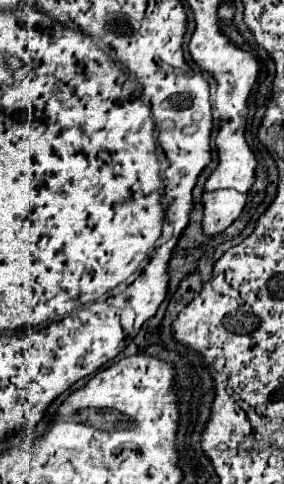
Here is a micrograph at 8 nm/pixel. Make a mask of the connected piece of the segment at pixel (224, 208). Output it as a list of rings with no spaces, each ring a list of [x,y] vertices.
[[[217,189],[217,191],[205,191],[203,193],[203,233],[215,235],[225,231],[243,211],[247,203],[247,195],[237,193],[235,189]]]

